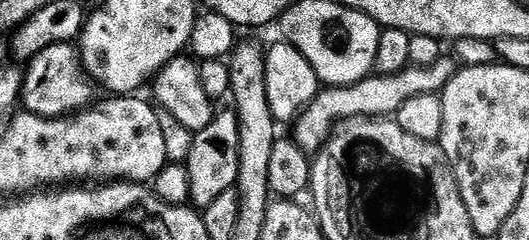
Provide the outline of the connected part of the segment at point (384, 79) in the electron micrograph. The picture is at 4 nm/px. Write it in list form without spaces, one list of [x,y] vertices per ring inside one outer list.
[[[443,54],[433,65],[424,68],[408,66],[402,72],[391,75],[372,74],[367,79],[349,86],[324,87],[315,95],[313,102],[309,102],[309,106],[299,115],[299,119],[294,121],[293,143],[301,146],[301,150],[308,154],[317,154],[331,139],[336,124],[355,116],[394,117],[399,108],[405,106],[414,96],[442,93],[443,87],[454,78],[456,71],[456,61],[450,55]]]

